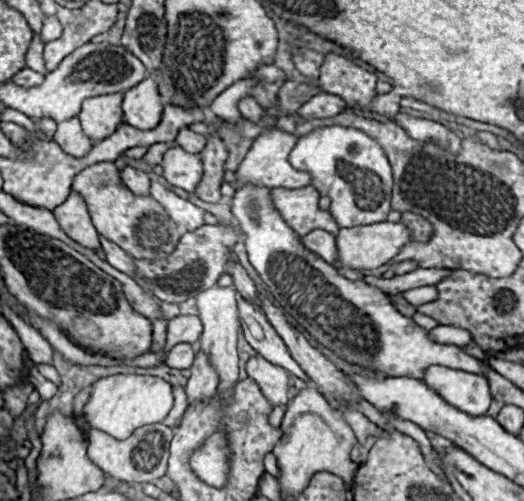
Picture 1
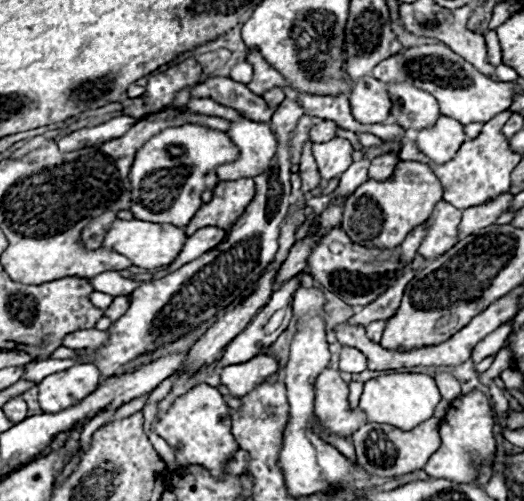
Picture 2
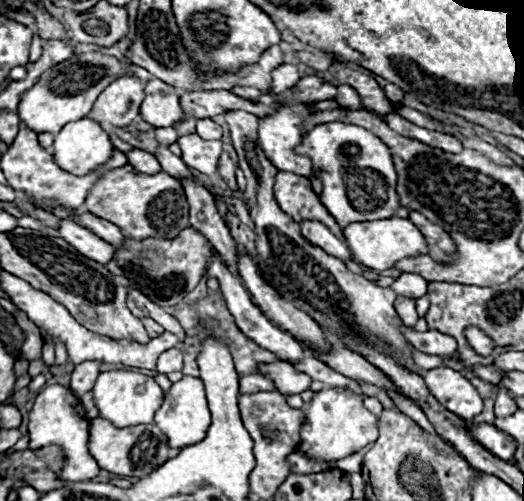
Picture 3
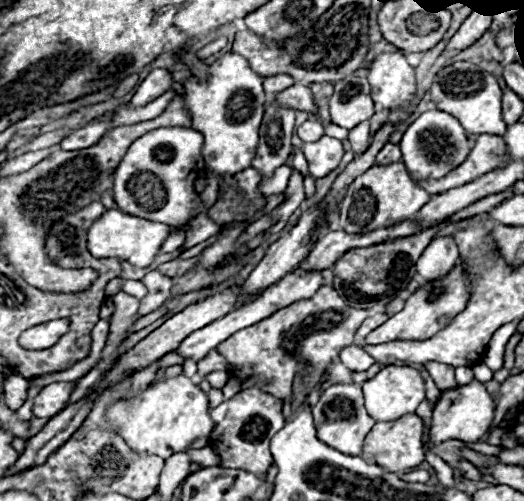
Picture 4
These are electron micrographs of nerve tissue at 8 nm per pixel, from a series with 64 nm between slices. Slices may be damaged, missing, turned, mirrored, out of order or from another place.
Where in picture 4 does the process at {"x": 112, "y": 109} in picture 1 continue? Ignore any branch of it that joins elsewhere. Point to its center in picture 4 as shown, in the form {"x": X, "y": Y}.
{"x": 393, "y": 82}

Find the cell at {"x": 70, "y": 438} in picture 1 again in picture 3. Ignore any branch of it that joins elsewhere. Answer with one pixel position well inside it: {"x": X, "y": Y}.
{"x": 53, "y": 417}

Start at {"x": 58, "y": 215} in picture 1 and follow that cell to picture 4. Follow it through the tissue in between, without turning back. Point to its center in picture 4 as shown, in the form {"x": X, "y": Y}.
{"x": 436, "y": 260}

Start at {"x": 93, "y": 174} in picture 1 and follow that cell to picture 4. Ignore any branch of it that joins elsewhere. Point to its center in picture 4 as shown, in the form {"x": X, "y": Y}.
{"x": 384, "y": 196}

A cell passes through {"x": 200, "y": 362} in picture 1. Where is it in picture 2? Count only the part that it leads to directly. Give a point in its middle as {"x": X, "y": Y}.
{"x": 332, "y": 408}

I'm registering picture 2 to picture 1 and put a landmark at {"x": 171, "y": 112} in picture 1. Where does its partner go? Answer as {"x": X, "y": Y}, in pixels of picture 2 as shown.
{"x": 346, "y": 107}

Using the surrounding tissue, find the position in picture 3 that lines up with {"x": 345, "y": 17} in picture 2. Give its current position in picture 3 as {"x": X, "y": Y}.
{"x": 171, "y": 21}

